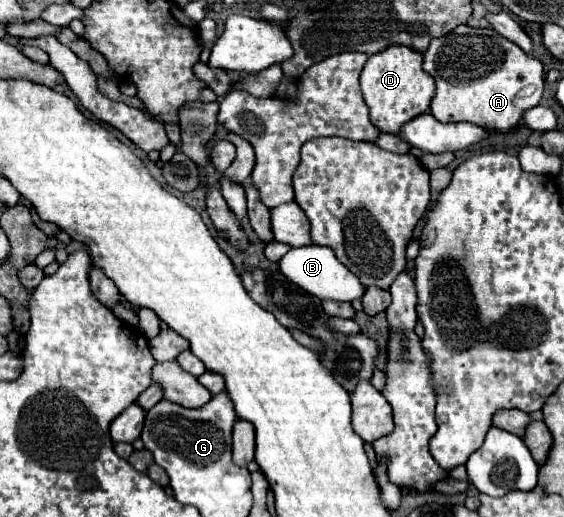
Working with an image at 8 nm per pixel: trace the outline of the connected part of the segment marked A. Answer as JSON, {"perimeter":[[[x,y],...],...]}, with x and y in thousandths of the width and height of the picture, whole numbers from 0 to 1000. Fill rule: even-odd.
{"perimeter":[[[816,48],[801,64],[766,75],[752,103],[752,137],[780,141],[770,149],[773,188],[762,203],[762,219],[777,234],[830,234],[876,257],[908,257],[922,242],[926,219],[950,207],[965,176],[961,122],[876,56]]]}

